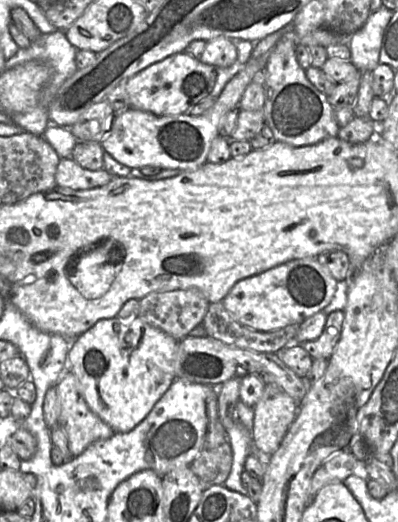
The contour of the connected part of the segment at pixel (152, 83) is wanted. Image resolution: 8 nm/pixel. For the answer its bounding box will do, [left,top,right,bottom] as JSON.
[126,52,235,116]

